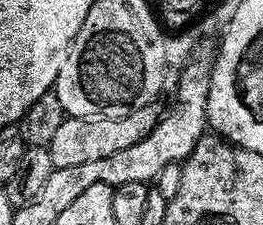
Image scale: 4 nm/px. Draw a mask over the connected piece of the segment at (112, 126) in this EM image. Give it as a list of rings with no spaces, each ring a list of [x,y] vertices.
[[[153,102],[146,106],[138,106],[130,114],[115,120],[102,118],[101,120],[87,120],[77,116],[68,116],[58,130],[54,130],[54,138],[50,138],[47,149],[53,168],[78,166],[81,162],[98,162],[98,158],[110,158],[110,154],[118,154],[118,150],[127,150],[134,146],[134,142],[142,142],[150,130],[159,122],[162,108],[159,103]]]

